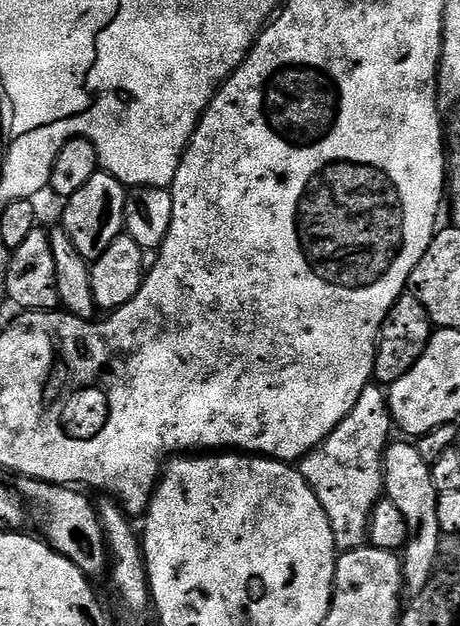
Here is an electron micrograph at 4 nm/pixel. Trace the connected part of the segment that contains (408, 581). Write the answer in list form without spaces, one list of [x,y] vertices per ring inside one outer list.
[[[394,439],[387,445],[386,453],[382,457],[382,483],[385,496],[392,503],[396,503],[396,508],[402,512],[408,523],[410,538],[406,540],[406,548],[400,557],[402,579],[405,592],[416,595],[424,591],[428,583],[444,534],[440,527],[440,518],[436,516],[439,493],[436,487],[432,487],[431,462],[426,461],[424,455],[420,455],[417,444],[406,441]]]

